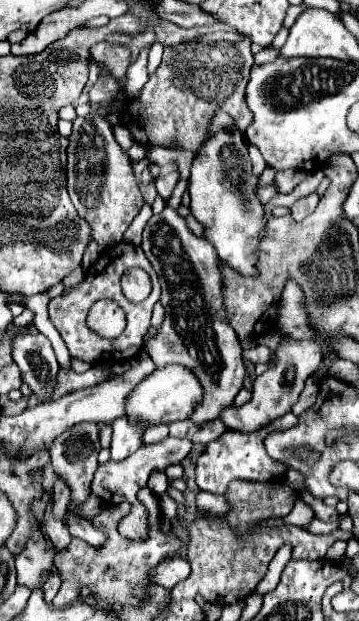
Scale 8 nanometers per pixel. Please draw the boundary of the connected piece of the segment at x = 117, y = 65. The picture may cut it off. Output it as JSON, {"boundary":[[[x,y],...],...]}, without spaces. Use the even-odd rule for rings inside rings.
{"boundary":[[[102,41],[92,47],[92,59],[100,65],[100,75],[94,87],[90,89],[90,101],[92,101],[90,113],[86,117],[76,117],[72,135],[68,137],[70,145],[68,145],[66,175],[68,175],[68,195],[76,211],[80,213],[82,219],[86,219],[92,225],[94,229],[92,237],[96,239],[100,249],[106,249],[122,241],[124,231],[142,209],[144,199],[138,191],[130,159],[116,143],[112,135],[112,123],[106,119],[116,95],[122,91],[122,81],[132,63],[130,49],[126,45],[106,45],[106,41]]]}

